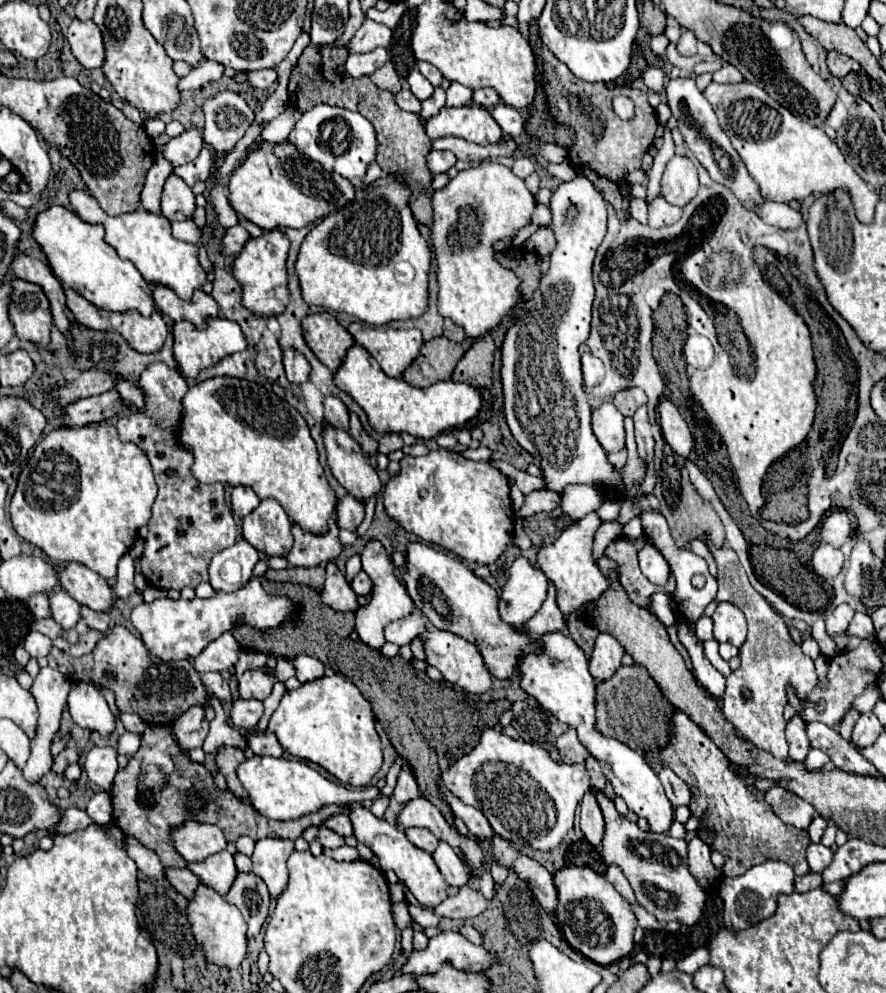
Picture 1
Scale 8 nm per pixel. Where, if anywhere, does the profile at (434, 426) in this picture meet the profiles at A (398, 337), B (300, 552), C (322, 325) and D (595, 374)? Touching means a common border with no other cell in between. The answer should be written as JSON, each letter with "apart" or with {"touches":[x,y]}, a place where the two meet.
{"A":{"touches":[376,361]},"B":"apart","C":{"touches":[343,356]},"D":"apart"}

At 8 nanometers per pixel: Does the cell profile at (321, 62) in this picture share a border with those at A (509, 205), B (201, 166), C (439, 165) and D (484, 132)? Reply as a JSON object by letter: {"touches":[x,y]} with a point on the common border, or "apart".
{"A":{"touches":[432,209]},"B":"apart","C":{"touches":[427,163]},"D":{"touches":[427,133]}}

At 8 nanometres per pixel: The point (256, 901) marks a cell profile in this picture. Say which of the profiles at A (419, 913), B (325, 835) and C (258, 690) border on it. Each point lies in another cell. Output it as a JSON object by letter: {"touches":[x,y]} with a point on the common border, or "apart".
{"A":"apart","B":"apart","C":"apart"}

